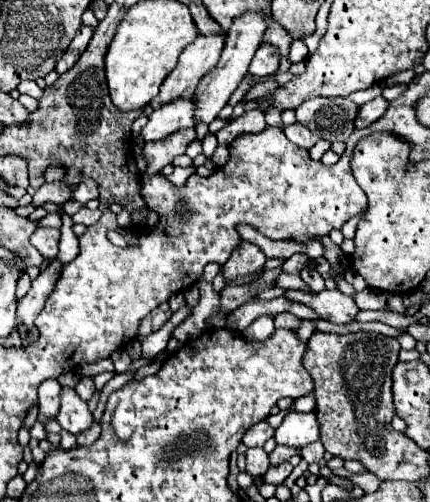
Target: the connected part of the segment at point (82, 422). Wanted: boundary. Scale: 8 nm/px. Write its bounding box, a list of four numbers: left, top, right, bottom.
[57,388,93,434]

